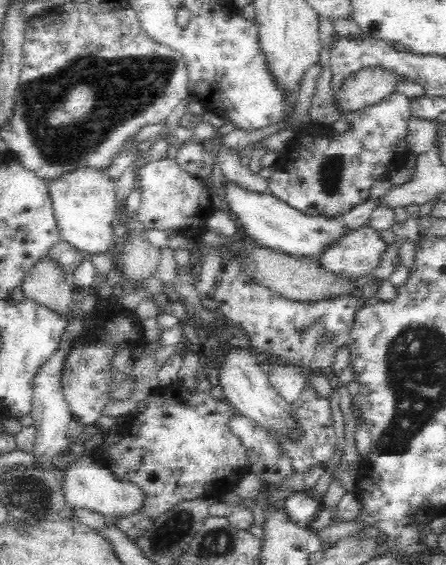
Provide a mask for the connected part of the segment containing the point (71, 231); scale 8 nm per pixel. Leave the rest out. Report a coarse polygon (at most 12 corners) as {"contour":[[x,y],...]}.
{"contour":[[80,166],[48,181],[60,240],[113,252],[115,182]]}

